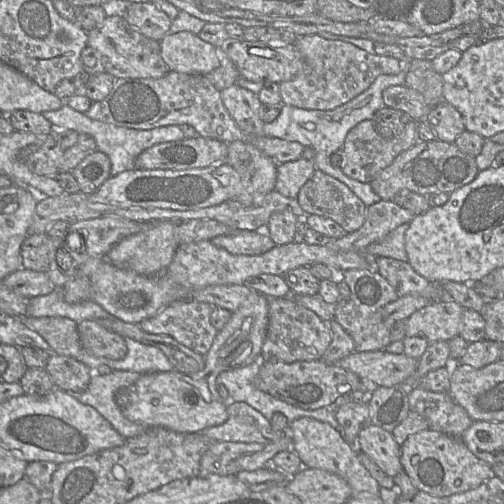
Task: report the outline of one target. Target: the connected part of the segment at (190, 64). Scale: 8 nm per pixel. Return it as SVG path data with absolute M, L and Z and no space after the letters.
M188 31L166 34L160 50L171 71L208 75L220 64L220 50Z

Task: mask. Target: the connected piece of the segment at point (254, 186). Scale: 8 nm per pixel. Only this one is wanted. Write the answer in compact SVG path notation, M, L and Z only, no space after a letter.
M234 141L228 144L226 162L240 176L240 192L231 200L252 206L269 192L275 190L277 164L256 147Z

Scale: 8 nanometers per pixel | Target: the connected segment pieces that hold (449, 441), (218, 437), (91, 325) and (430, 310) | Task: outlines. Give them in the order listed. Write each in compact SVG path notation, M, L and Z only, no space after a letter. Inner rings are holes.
M431 429L408 436L401 445L400 461L417 489L435 497L466 492L495 475L492 467L476 457L461 439Z
M230 401L227 407L227 414L228 419L223 424L207 428L200 433L213 442L269 444L281 438L281 433L271 427L266 417L244 402Z
M84 320L77 324L81 348L87 354L113 360L126 356L127 346L124 338L104 326L101 321Z
M452 299L431 302L406 319L406 336L448 342L460 333L463 310Z

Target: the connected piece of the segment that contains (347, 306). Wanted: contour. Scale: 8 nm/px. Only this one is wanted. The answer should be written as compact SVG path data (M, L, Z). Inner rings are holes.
M349 269L338 273L350 290L348 300L340 300L332 305L332 316L355 343L356 352L384 350L391 343L390 328L393 322L382 319L382 308L400 296L395 288L373 269Z

